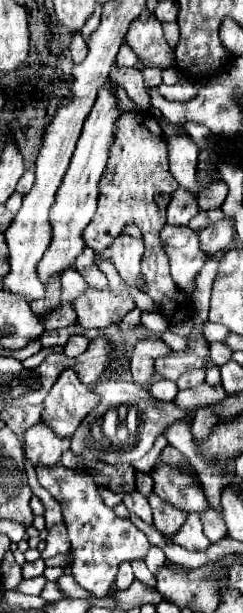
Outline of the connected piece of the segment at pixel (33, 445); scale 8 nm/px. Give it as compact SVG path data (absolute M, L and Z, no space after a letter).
M37 423L29 431L25 431L23 449L33 465L55 465L61 461L63 451L69 449L69 439L61 439L59 435L53 435L51 427L45 427L45 423Z

